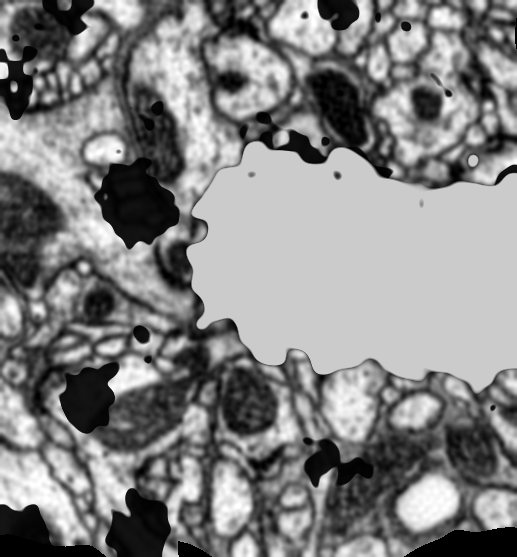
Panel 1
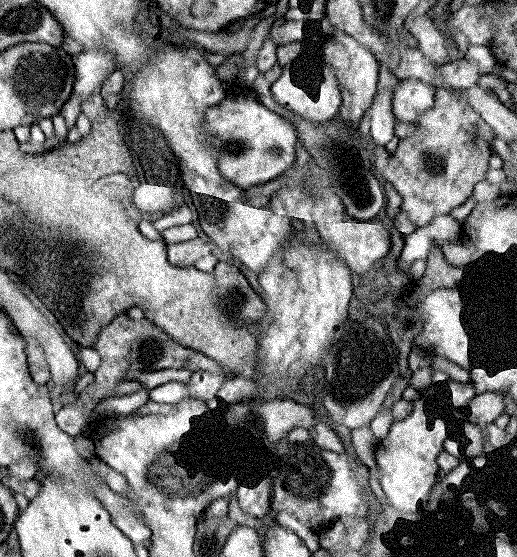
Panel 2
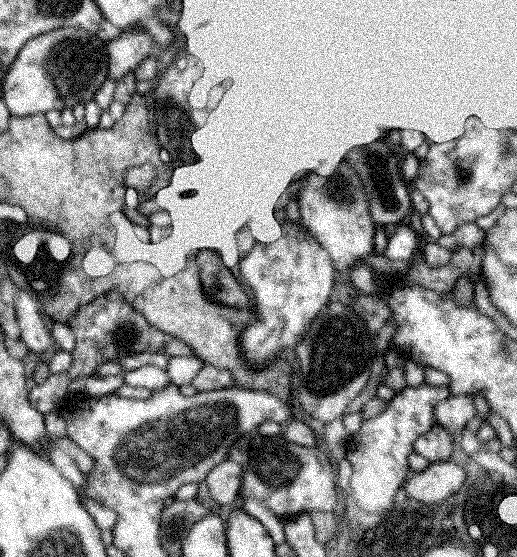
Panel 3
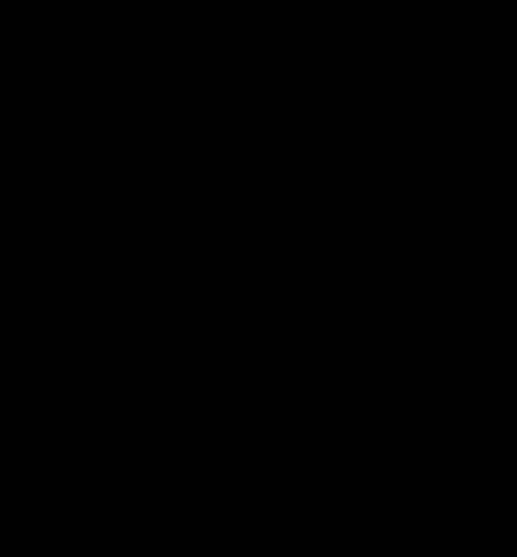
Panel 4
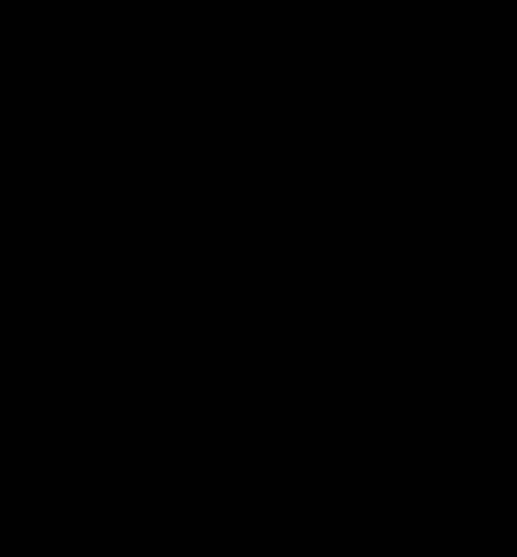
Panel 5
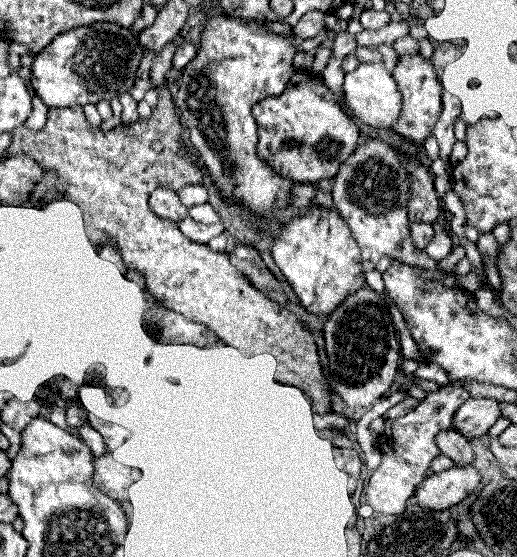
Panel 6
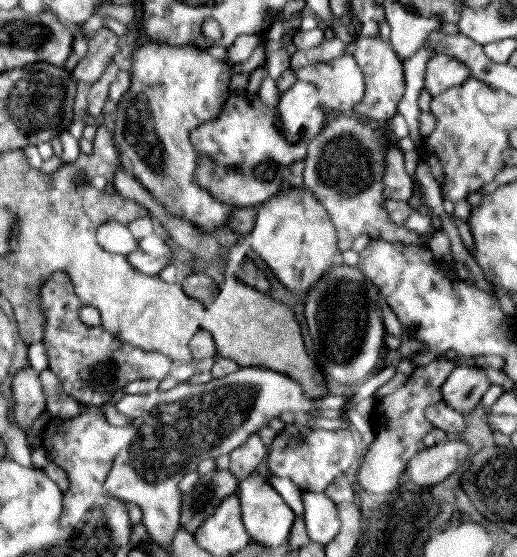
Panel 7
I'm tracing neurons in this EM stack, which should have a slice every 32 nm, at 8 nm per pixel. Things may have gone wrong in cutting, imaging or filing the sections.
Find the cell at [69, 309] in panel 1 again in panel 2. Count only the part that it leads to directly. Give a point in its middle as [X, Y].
[126, 347]

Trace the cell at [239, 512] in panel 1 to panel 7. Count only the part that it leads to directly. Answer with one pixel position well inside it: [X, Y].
[267, 518]

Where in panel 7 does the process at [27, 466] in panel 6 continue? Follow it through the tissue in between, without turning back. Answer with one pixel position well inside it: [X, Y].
[78, 538]

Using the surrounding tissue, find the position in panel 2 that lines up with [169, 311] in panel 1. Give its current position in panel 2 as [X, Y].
[223, 355]

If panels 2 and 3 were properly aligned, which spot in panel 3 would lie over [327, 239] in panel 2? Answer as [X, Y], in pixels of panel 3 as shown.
[311, 233]

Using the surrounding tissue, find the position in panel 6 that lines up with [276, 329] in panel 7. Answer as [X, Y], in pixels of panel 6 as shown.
[293, 342]

